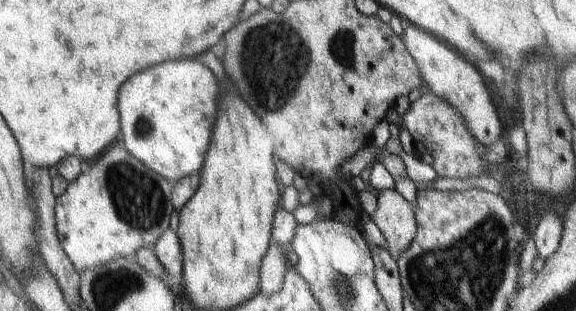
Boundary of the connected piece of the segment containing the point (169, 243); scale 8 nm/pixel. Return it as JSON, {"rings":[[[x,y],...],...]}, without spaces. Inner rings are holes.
{"rings":[[[171,229],[165,230],[152,250],[157,260],[163,264],[167,276],[174,281],[170,286],[178,290],[182,285],[182,251],[177,234]]]}

